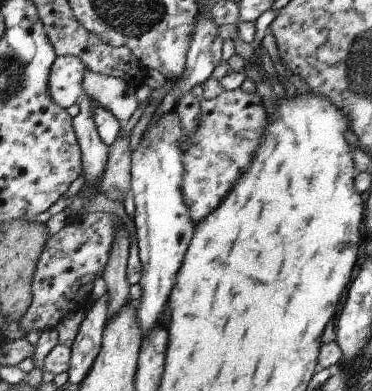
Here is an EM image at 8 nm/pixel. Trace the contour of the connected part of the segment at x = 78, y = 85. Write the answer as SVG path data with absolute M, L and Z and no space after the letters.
M58 56L50 73L50 94L59 106L70 108L83 97L87 66L76 56Z

